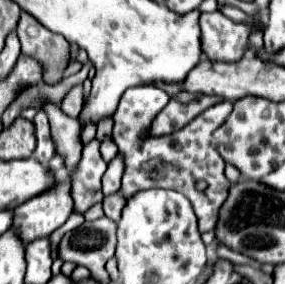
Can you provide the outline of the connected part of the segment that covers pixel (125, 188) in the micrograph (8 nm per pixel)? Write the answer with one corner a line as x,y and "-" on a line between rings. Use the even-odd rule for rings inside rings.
139,85
125,91
125,95
119,101
119,107
113,115
113,141
119,147
119,153
125,161
125,173
121,181
121,193
125,199
133,197
133,193
139,193
141,189
173,189
183,193
199,219
199,231
213,231
217,227
217,211
225,203
225,197
229,195
229,179
223,173
225,161
217,149
217,143
213,143
211,135
215,129
219,129
229,113
233,111
233,103
221,101
201,115
197,115
191,123
187,123
183,129
179,129
173,135
153,137
149,135
149,127
155,119
155,115
167,105
169,95
155,87
155,85
-
163,153
173,153
173,163
163,159

